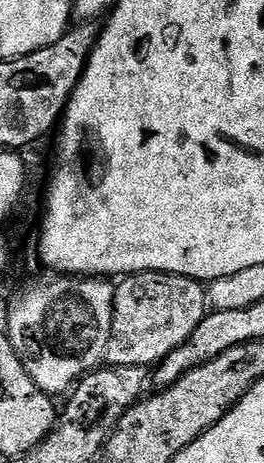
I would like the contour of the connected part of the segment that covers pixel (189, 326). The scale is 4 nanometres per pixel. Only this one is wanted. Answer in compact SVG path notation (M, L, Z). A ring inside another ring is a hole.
M157 270L121 277L114 296L107 365L155 367L170 352L174 352L186 342L191 342L193 332L198 328L198 324L202 324L204 315L209 313L209 310L205 283L194 278L187 278L181 274L163 274Z

